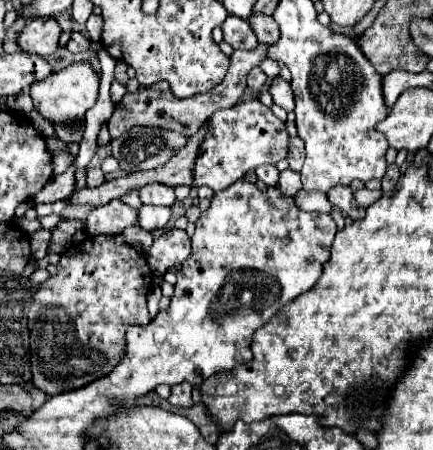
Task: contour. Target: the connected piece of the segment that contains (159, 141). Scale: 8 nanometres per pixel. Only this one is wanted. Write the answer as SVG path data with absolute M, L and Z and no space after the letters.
M132 127L110 141L124 173L162 167L186 145L186 137L162 127Z

